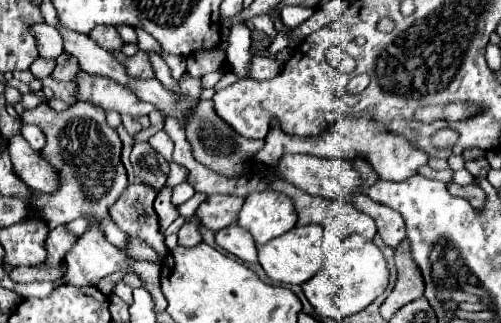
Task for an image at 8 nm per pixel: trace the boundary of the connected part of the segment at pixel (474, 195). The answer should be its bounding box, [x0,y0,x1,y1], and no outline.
[448,184,484,208]

